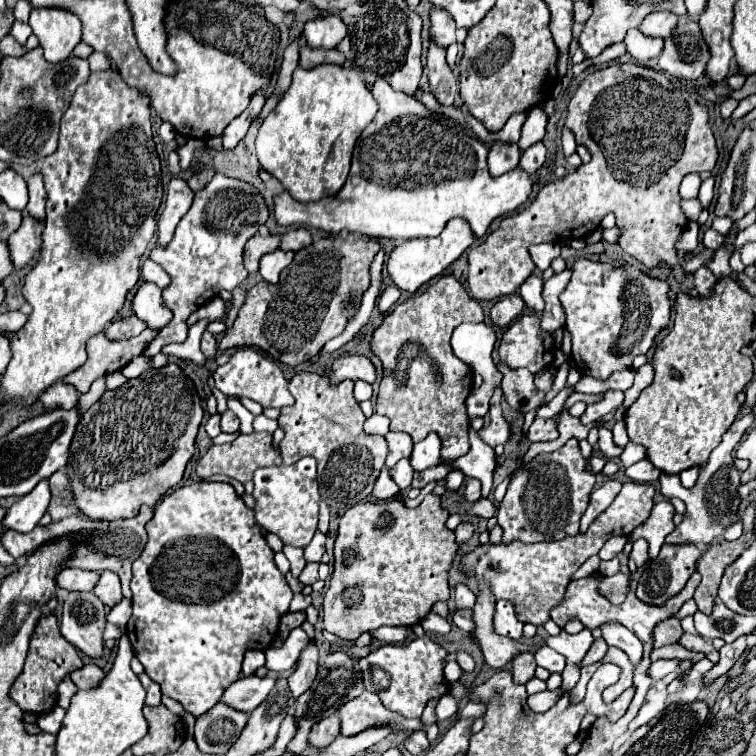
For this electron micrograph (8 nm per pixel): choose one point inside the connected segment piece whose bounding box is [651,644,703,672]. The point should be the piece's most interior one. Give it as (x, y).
(675, 650)

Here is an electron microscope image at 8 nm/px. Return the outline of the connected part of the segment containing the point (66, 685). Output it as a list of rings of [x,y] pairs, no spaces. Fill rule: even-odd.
[[[67,674],[67,676],[59,682],[59,688],[57,688],[57,704],[67,710],[67,708],[69,708],[69,700],[71,700],[71,696],[73,696],[75,692],[77,692],[77,688],[75,688],[71,676]]]

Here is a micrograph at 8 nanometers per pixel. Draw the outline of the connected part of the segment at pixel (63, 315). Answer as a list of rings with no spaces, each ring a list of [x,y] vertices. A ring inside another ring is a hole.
[[[107,70],[107,72],[95,72],[91,74],[89,82],[83,84],[81,88],[77,88],[67,112],[61,118],[61,134],[59,134],[59,146],[57,150],[47,156],[41,164],[41,174],[45,180],[45,190],[47,190],[47,220],[45,220],[45,230],[43,230],[43,248],[41,248],[41,258],[37,260],[37,266],[25,276],[25,284],[23,284],[23,296],[25,300],[33,306],[33,312],[29,314],[29,320],[25,324],[25,328],[21,328],[21,332],[17,332],[11,338],[11,352],[13,358],[1,378],[1,392],[5,400],[17,400],[21,406],[29,406],[29,398],[33,402],[39,400],[39,396],[53,386],[55,382],[61,382],[69,372],[77,370],[79,366],[85,364],[87,360],[87,342],[89,338],[93,338],[95,334],[103,332],[107,328],[107,324],[111,324],[111,320],[115,318],[115,314],[123,308],[125,304],[125,296],[127,292],[137,284],[139,280],[139,268],[141,268],[141,260],[143,254],[149,246],[149,242],[155,236],[157,230],[157,208],[161,206],[163,200],[163,184],[161,184],[161,164],[155,152],[155,142],[153,142],[153,132],[151,132],[151,118],[149,118],[149,98],[141,96],[139,92],[135,92],[135,88],[129,88],[121,74],[117,70]]]

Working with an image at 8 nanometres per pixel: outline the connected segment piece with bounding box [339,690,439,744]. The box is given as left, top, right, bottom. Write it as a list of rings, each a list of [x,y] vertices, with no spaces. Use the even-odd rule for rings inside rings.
[[[363,692],[361,696],[349,700],[339,708],[339,718],[341,718],[341,734],[343,736],[353,736],[359,734],[361,730],[369,728],[371,724],[395,724],[395,730],[425,730],[431,744],[437,742],[439,730],[437,726],[423,726],[417,718],[407,720],[403,716],[397,716],[395,712],[389,712],[383,702],[379,700],[377,692]]]

